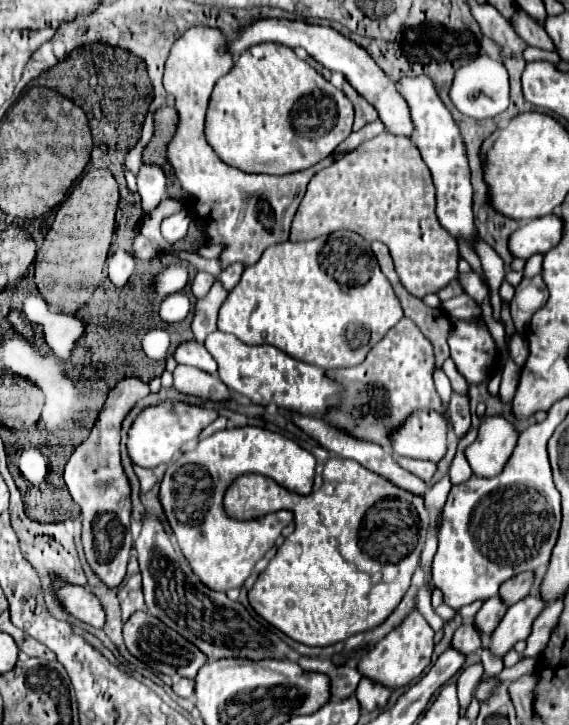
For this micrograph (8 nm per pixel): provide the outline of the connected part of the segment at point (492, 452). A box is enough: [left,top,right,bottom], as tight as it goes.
[465,414,519,476]

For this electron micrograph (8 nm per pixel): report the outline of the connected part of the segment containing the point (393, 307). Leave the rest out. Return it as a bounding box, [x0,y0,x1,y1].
[217,230,401,370]

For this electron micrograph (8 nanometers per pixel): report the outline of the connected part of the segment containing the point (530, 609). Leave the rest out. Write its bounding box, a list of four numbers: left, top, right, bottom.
[491,594,545,656]

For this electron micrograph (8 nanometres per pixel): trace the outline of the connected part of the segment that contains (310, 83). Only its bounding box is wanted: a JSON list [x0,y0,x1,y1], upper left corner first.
[205,42,353,176]

